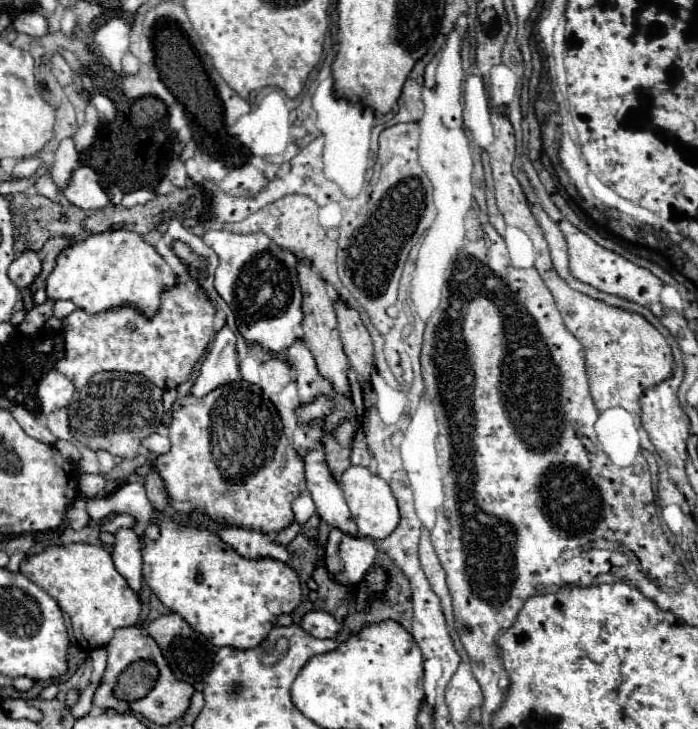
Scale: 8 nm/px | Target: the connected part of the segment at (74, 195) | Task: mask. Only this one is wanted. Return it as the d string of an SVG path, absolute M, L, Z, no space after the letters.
M79 165L73 171L69 185L61 193L81 209L103 209L109 205L106 190L99 183L99 173L87 165Z

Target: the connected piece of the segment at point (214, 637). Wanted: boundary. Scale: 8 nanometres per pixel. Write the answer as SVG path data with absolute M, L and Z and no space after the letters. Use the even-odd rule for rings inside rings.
M125 483L119 489L115 489L111 495L101 499L87 501L87 513L93 521L101 521L109 515L121 515L127 513L135 519L135 525L131 527L141 535L143 539L143 579L151 587L151 591L159 597L159 601L169 607L173 613L181 615L189 627L193 627L197 633L203 633L213 645L217 647L233 647L233 649L253 649L259 647L269 631L275 627L277 619L283 613L293 613L297 605L301 603L301 583L297 579L297 573L287 565L279 563L275 559L245 559L231 545L227 545L219 533L211 527L191 527L191 525L179 525L171 517L157 513L147 499L143 483ZM149 525L159 527L159 539L149 539L145 535L145 529ZM195 575L203 575L203 583L195 583Z

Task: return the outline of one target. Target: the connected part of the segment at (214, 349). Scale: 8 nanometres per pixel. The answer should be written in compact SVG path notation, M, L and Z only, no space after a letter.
M223 327L211 343L211 351L201 365L201 375L197 377L191 393L195 397L205 397L209 391L239 379L241 373L237 361L237 337L229 327Z

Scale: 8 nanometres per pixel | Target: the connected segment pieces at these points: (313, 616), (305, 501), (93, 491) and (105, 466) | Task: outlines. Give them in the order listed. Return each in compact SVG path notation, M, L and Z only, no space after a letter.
M311 611L303 617L301 627L317 639L335 639L341 633L341 623L323 611Z
M301 493L295 501L293 501L293 513L295 513L295 519L299 523L305 523L313 513L315 513L315 505L313 505L313 499L309 493Z
M81 473L79 477L79 489L85 497L95 497L105 489L105 477L101 475L91 475L91 473Z
M97 451L97 457L99 457L101 473L103 473L103 475L111 473L111 469L113 469L113 465L115 465L115 459L113 459L113 455L111 455L111 453L107 453L107 451Z

